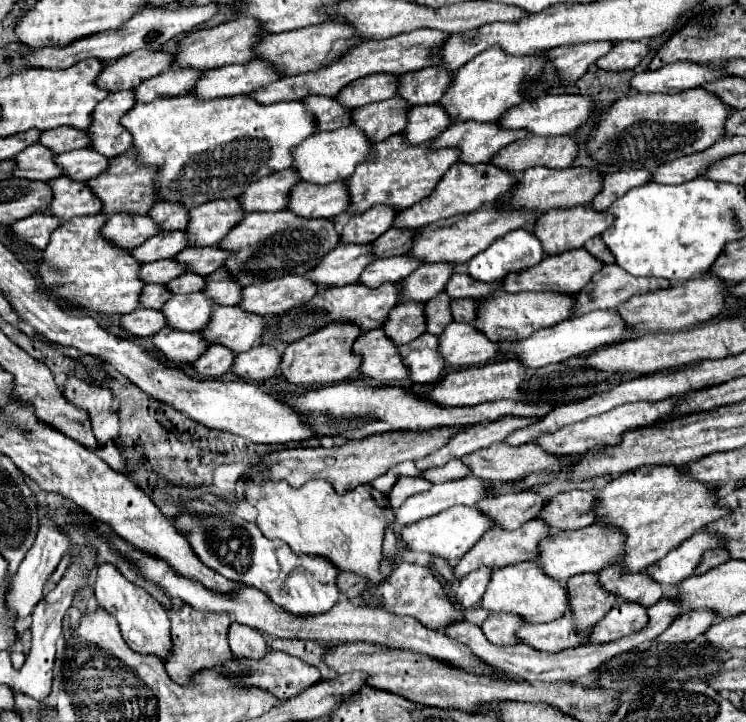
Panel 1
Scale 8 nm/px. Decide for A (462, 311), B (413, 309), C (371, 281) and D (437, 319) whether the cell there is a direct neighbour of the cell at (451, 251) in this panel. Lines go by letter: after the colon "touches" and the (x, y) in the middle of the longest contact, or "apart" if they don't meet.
A: apart
B: apart
C: touches (413, 258)
D: apart

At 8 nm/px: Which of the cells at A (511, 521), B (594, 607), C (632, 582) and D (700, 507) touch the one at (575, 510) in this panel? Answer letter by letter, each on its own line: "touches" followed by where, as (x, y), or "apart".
A: touches (539, 509)
B: apart
C: apart
D: touches (594, 508)

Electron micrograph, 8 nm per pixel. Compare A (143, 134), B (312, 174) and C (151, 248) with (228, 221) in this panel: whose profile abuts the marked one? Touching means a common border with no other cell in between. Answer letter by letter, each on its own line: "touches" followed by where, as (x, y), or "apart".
A: touches (211, 200)
B: apart
C: touches (186, 237)

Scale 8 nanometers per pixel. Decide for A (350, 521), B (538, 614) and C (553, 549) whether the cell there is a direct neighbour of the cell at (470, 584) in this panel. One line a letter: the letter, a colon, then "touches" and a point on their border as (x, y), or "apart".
A: apart
B: touches (486, 586)
C: apart

